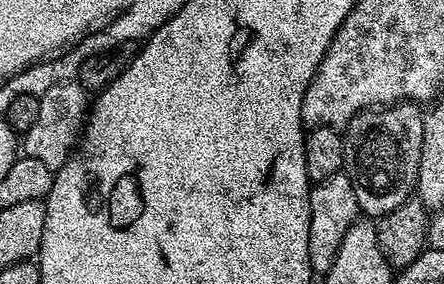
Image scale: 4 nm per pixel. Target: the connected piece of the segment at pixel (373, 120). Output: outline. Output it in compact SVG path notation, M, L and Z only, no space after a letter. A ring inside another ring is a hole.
M407 100L396 102L393 106L363 110L353 118L349 126L345 127L346 164L344 170L352 180L358 208L363 215L377 220L383 214L392 212L392 208L400 208L400 204L407 202L415 193L420 168L420 148L424 144L423 113L423 107L419 103Z

